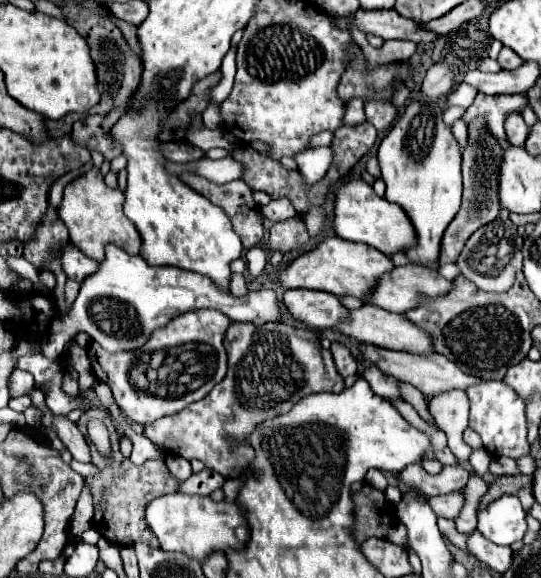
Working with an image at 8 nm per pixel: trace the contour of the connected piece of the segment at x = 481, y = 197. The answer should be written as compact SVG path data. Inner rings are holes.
M484 117L474 119L474 123L468 125L468 145L462 151L462 175L464 175L462 205L456 217L452 219L452 223L444 231L444 239L440 243L440 259L438 259L440 267L446 263L456 263L466 239L476 229L494 221L500 215L500 201L496 195L496 187L498 187L502 153L504 153L504 147L498 143L496 137L488 135L488 127L484 127Z

